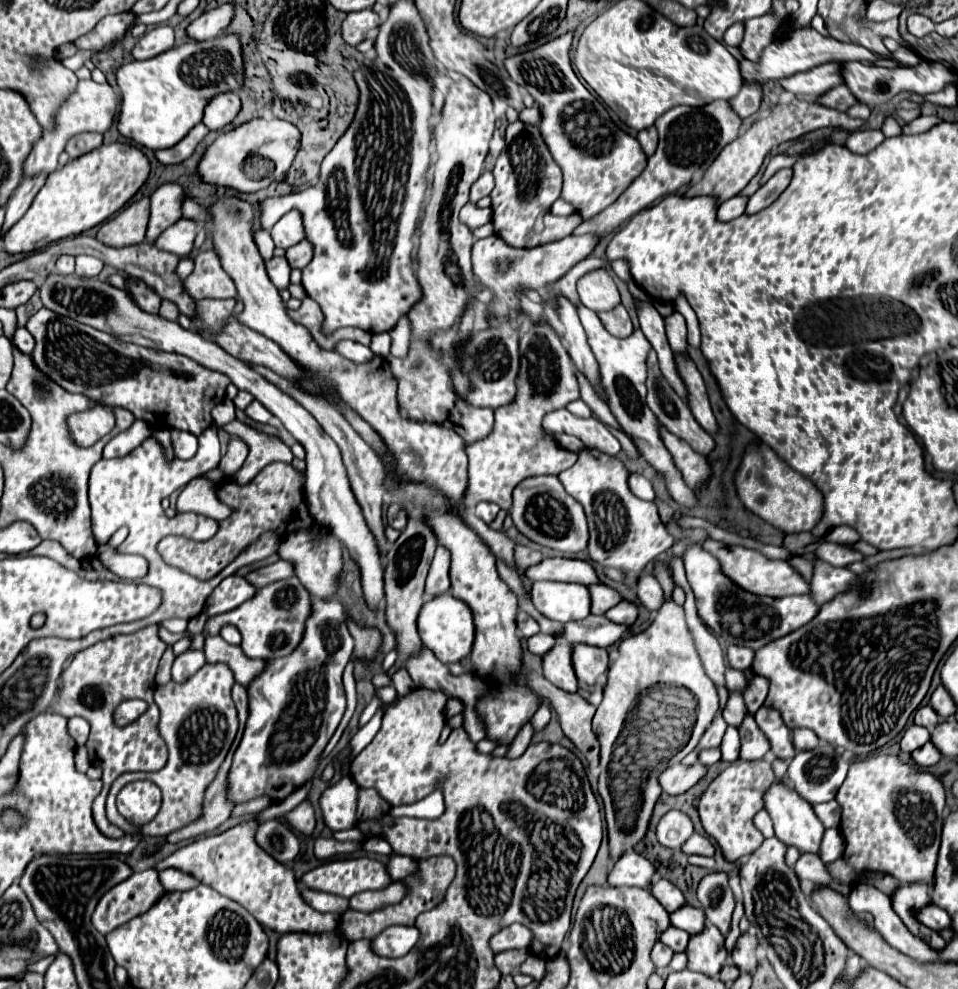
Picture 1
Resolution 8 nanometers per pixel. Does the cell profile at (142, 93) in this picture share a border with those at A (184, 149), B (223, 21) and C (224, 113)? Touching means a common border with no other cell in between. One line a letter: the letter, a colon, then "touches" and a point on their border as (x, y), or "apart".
A: touches (180, 140)
B: touches (207, 39)
C: touches (213, 97)

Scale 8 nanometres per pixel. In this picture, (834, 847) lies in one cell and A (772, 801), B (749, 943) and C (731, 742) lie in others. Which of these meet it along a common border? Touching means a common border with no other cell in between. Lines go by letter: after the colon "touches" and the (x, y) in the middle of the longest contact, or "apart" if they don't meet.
A: touches (821, 841)
B: apart
C: apart

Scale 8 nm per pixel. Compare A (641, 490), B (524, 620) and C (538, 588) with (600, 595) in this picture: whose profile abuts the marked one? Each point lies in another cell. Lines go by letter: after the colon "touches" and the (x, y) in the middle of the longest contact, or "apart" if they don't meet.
A: apart
B: apart
C: touches (589, 599)

